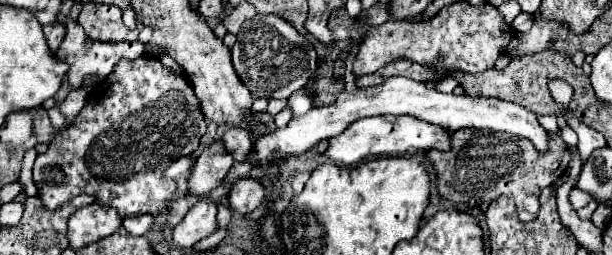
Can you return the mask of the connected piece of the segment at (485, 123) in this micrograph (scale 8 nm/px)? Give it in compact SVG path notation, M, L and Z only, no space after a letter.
M361 39L352 48L346 61L345 91L337 97L337 101L329 107L311 109L309 113L305 113L301 117L293 117L285 129L275 129L273 133L257 139L257 145L255 145L257 159L261 159L261 161L271 159L273 151L279 151L279 157L305 153L311 147L315 147L319 141L329 139L333 135L339 135L353 121L363 119L363 117L373 117L373 115L413 115L413 117L423 119L427 123L439 125L447 131L457 131L463 127L505 131L509 135L529 139L541 155L545 155L549 151L549 143L551 143L549 131L545 131L545 127L537 121L537 115L533 115L533 111L529 111L517 103L509 103L509 101L497 99L497 97L471 97L471 95L441 93L441 91L429 87L427 83L419 83L419 81L413 81L407 77L389 77L385 83L381 83L377 87L365 87L365 89L355 87L355 78L352 72L353 62L363 41Z

